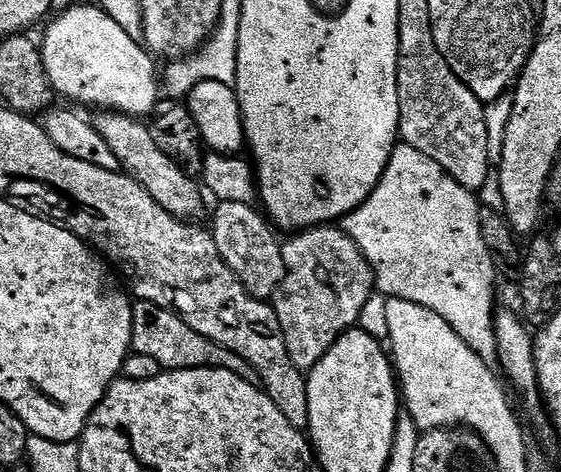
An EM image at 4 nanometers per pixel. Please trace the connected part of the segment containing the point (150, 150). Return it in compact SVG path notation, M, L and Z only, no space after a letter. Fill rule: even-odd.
M100 112L95 116L96 131L102 140L106 140L106 144L110 144L110 152L118 156L123 173L142 184L142 188L146 188L146 192L150 192L150 196L154 196L154 200L158 200L158 204L170 212L170 216L180 218L183 222L200 220L204 214L204 198L206 199L201 183L193 175L187 174L174 160L170 160L170 156L166 156L158 144L154 144L151 129L145 123L143 126L139 117L115 112Z

